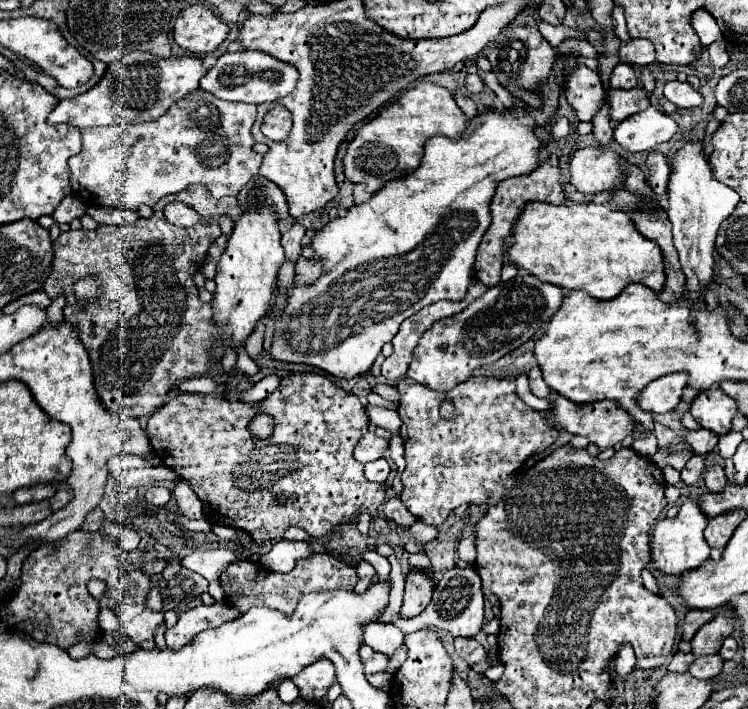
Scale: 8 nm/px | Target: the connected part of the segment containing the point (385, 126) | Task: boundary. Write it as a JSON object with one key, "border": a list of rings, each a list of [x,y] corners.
{"border":[[[417,82],[415,88],[407,90],[391,106],[379,110],[379,114],[375,114],[369,122],[365,122],[357,130],[357,134],[351,140],[351,144],[347,148],[347,154],[343,158],[345,178],[349,182],[361,182],[361,184],[365,184],[369,192],[377,192],[389,180],[395,180],[395,178],[405,176],[405,174],[411,174],[413,170],[419,168],[419,162],[423,158],[423,146],[425,146],[425,142],[429,138],[433,138],[433,136],[445,136],[445,138],[457,140],[457,138],[461,138],[461,134],[465,132],[465,128],[467,128],[467,118],[461,112],[461,108],[457,106],[457,102],[455,102],[455,98],[453,98],[453,94],[449,90],[445,90],[443,86],[431,84],[431,82]]]}

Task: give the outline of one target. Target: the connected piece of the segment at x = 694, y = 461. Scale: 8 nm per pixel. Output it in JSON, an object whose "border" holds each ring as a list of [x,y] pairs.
{"border":[[[693,454],[693,456],[687,460],[685,468],[681,470],[681,480],[683,480],[685,484],[693,486],[693,484],[697,484],[697,482],[701,480],[701,476],[705,474],[705,468],[707,468],[705,456],[703,456],[703,454]]]}

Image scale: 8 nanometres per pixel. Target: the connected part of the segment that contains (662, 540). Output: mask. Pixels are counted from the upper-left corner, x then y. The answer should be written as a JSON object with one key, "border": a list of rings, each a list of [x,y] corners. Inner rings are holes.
{"border":[[[687,498],[681,504],[679,514],[675,518],[665,518],[657,522],[653,530],[653,542],[651,542],[651,556],[655,560],[655,566],[661,572],[671,576],[679,576],[685,570],[693,570],[701,566],[709,558],[709,544],[705,542],[705,536],[703,536],[707,522],[709,518],[703,514],[697,498]]]}

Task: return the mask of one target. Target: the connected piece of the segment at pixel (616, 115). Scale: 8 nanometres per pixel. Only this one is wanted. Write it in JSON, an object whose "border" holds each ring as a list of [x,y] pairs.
{"border":[[[643,88],[611,90],[609,94],[611,94],[611,120],[615,122],[623,122],[625,118],[645,110],[651,104]]]}

